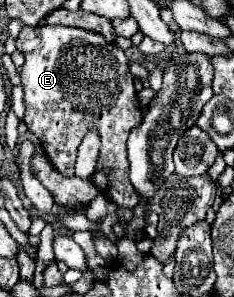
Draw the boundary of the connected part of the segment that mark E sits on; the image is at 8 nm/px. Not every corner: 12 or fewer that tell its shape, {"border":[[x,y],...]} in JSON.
{"border":[[23,27],[23,121],[73,177],[97,127],[93,183],[133,209],[127,137],[143,113],[101,35]]}

